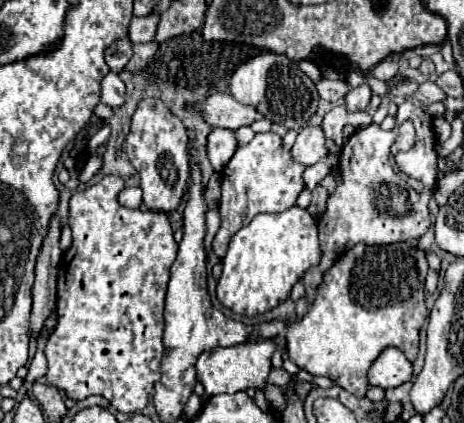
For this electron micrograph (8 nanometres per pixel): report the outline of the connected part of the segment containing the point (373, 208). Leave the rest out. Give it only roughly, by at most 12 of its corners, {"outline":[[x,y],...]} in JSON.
{"outline":[[397,127],[357,129],[343,183],[319,219],[323,273],[357,243],[389,245],[429,229],[431,193],[389,163]]}

